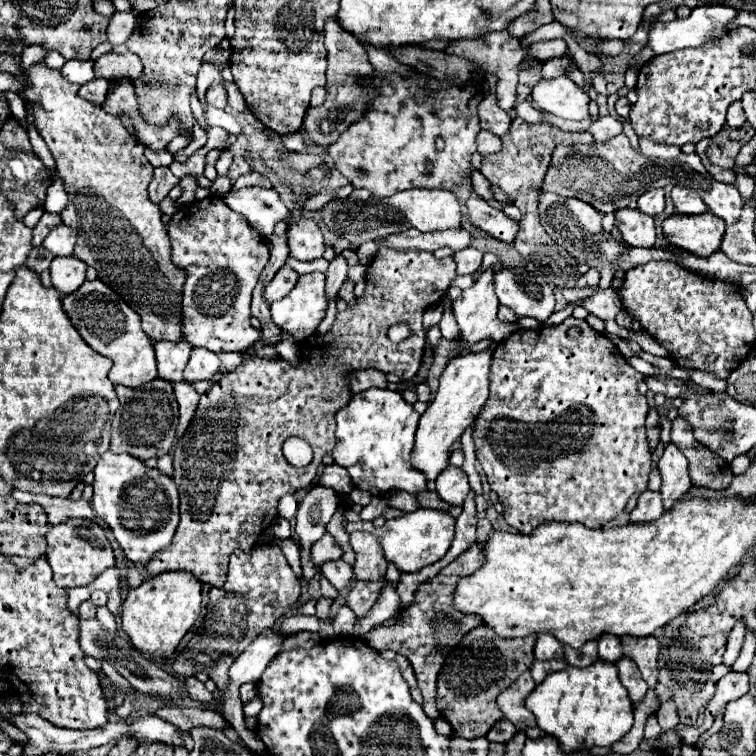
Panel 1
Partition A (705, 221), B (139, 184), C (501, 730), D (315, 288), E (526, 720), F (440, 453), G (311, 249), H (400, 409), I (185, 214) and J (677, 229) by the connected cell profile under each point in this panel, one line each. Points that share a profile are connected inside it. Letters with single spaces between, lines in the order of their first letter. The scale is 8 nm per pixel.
A J
B
C
D
E
F
G
H
I

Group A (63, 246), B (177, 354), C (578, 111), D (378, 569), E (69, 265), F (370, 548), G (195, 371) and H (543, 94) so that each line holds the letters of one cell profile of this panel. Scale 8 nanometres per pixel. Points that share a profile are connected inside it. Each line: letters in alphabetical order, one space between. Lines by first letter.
A
B
C H
D F
E
G

